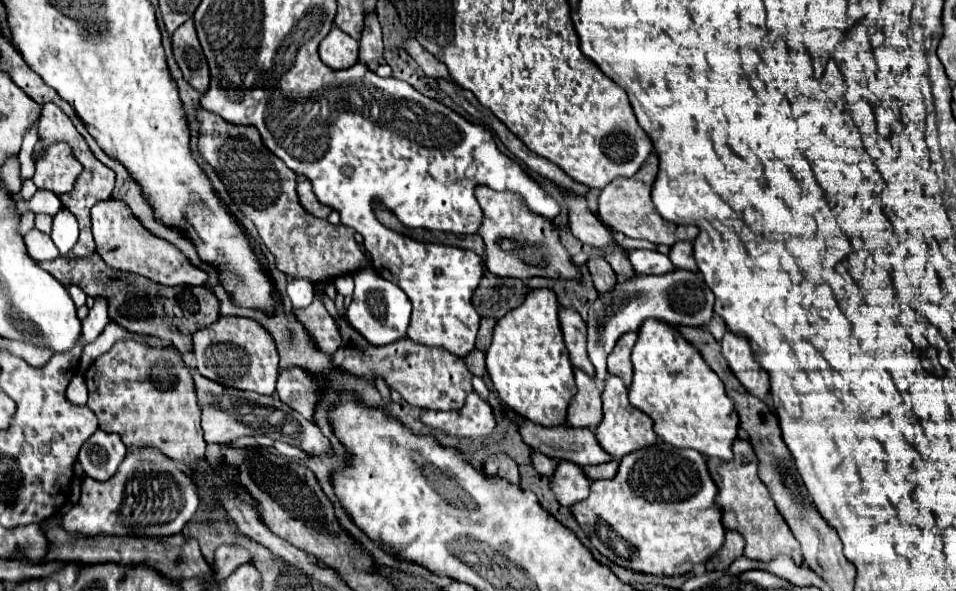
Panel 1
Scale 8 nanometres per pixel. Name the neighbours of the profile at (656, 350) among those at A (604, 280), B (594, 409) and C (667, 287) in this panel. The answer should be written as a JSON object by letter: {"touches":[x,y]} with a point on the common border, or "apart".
{"A":"apart","B":"apart","C":{"touches":[655,319]}}

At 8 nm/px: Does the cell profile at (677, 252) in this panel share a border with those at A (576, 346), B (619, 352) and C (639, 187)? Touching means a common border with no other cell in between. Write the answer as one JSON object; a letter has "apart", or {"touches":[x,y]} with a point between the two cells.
{"A":"apart","B":"apart","C":{"touches":[681,240]}}

